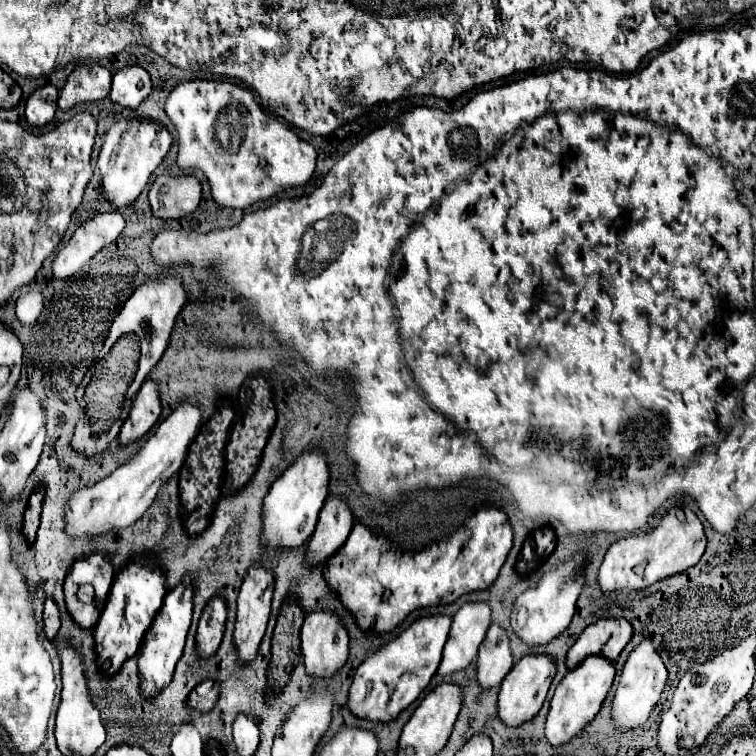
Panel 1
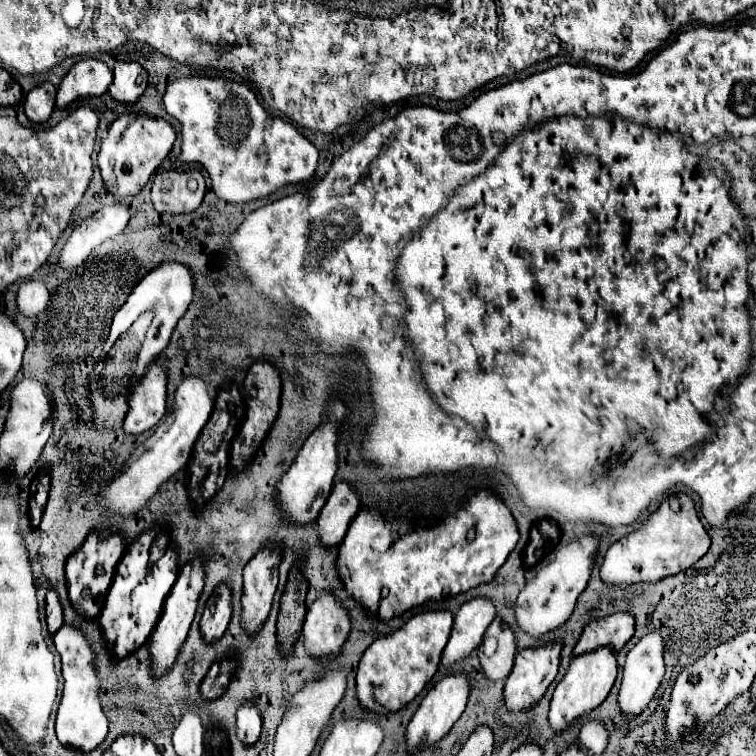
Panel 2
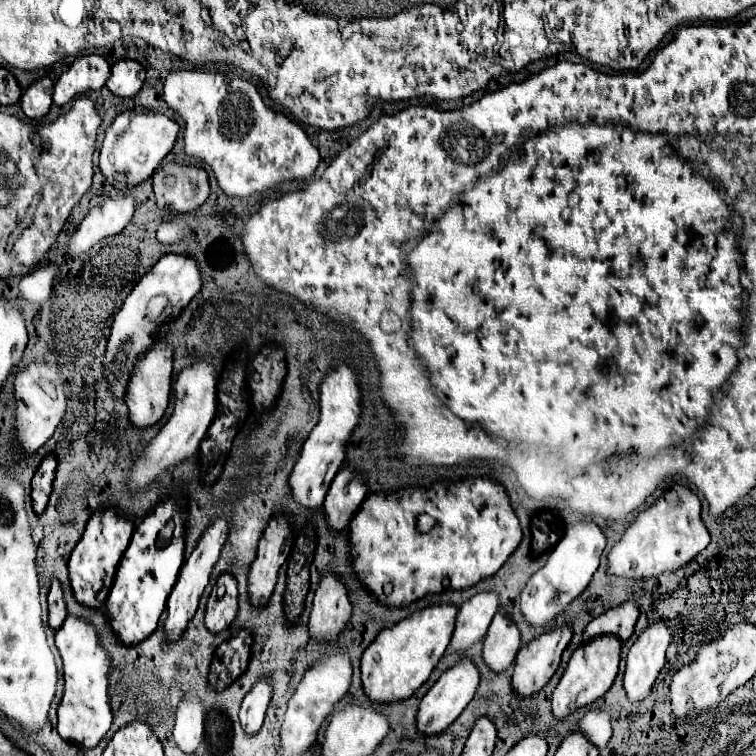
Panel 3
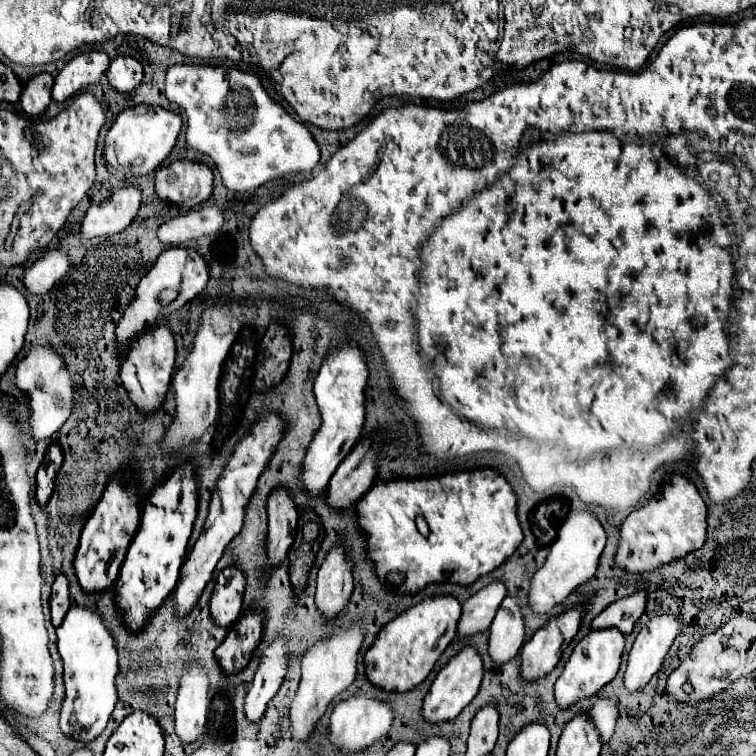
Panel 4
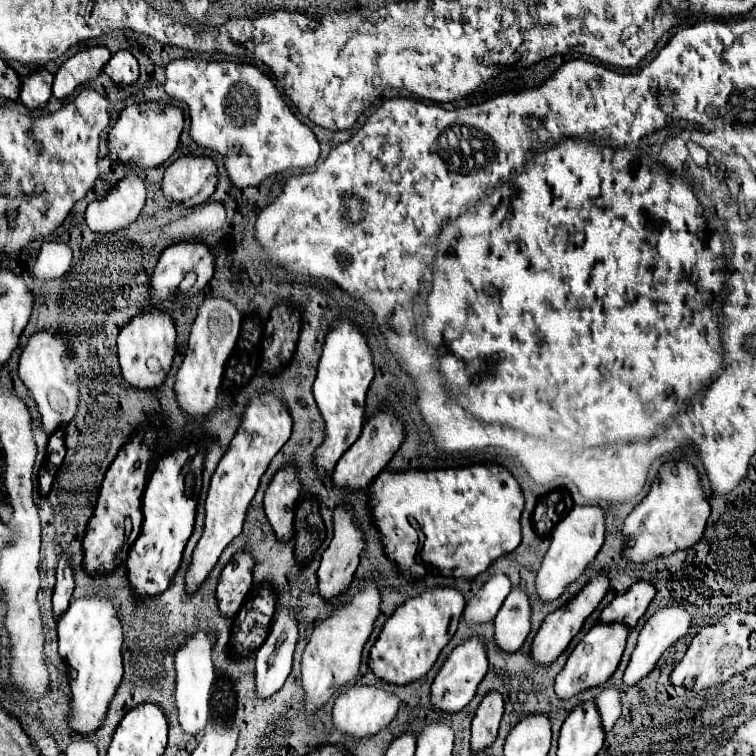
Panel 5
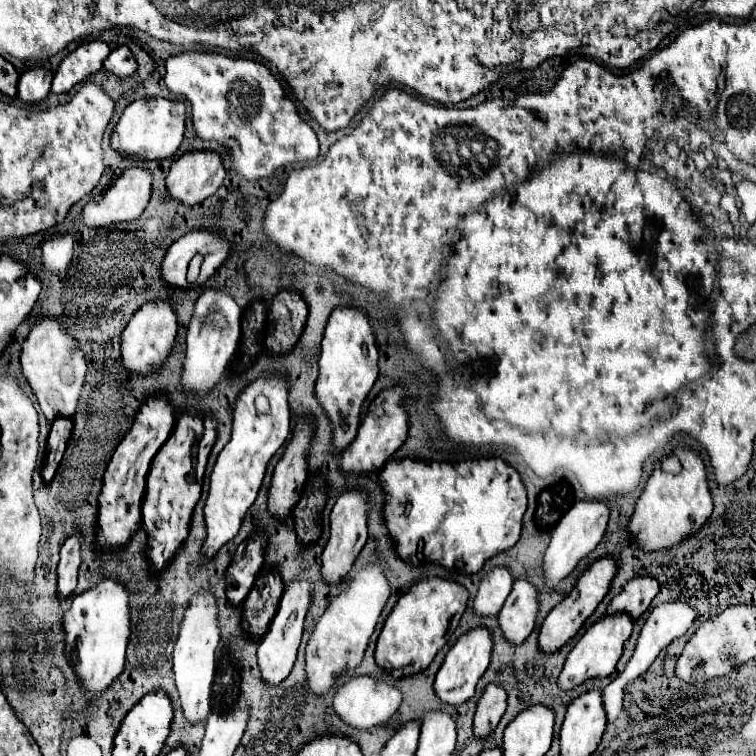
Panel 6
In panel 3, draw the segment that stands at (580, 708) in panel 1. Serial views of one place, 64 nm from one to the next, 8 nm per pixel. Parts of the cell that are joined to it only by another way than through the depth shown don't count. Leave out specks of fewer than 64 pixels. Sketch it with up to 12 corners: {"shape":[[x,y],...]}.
{"shape":[[618,636],[574,650],[552,696],[564,718],[604,696],[618,674]]}

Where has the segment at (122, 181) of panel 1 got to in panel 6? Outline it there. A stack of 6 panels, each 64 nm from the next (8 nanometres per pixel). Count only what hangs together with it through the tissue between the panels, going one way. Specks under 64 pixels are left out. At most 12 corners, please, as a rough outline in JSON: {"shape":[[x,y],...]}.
{"shape":[[162,96],[126,106],[112,148],[170,158],[182,144],[186,104]]}

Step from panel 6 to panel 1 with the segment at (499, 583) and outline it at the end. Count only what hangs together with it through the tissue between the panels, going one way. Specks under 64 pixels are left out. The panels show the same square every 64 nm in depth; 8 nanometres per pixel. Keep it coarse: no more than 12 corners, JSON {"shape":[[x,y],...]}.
{"shape":[[468,602],[454,614],[440,674],[476,658],[492,624],[486,602]]}

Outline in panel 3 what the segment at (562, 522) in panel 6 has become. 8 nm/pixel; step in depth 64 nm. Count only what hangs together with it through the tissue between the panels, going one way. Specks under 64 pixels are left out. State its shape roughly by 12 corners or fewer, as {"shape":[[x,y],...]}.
{"shape":[[568,524],[520,596],[534,626],[554,620],[598,570],[606,536]]}

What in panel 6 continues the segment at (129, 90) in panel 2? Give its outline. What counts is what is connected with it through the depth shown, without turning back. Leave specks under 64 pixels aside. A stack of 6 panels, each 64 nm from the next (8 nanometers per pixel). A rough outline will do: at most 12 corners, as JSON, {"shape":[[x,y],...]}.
{"shape":[[126,44],[116,46],[104,68],[116,76],[136,70],[134,54]]}

